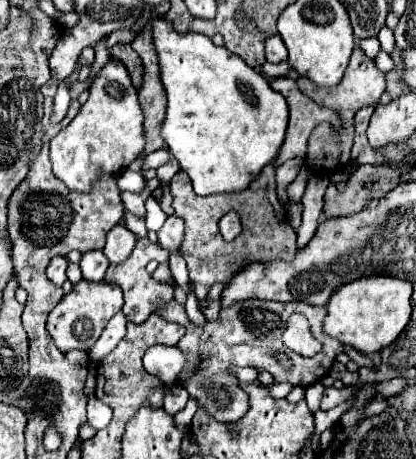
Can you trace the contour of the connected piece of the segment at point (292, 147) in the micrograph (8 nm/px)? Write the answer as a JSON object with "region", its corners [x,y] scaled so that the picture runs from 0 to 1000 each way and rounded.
{"region":[[[683,168],[659,172],[649,181],[649,190],[688,211],[692,242],[697,242],[688,303],[678,312],[678,329],[668,329],[668,346],[659,346],[659,355],[654,355],[659,364],[678,359],[683,351],[692,351],[702,342],[731,342],[745,285],[764,268],[788,264],[803,285],[822,281],[817,251],[808,251],[798,237],[760,229],[750,216],[740,216],[736,207],[726,207],[721,194],[712,190],[712,181],[702,172],[683,172]]]}

